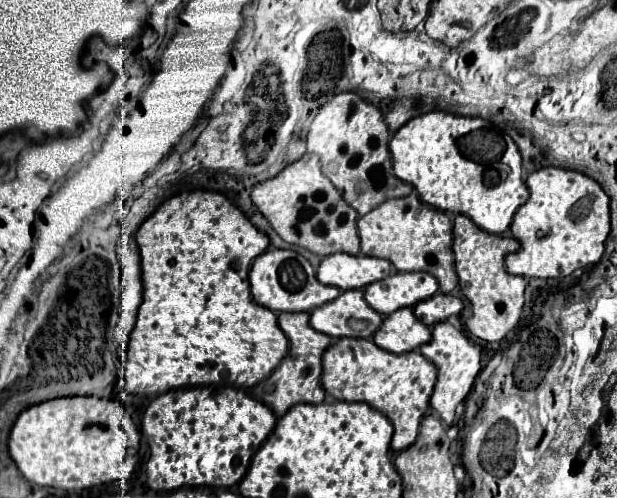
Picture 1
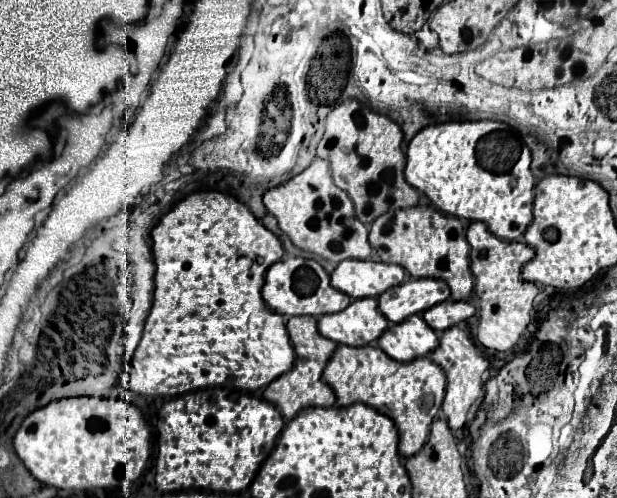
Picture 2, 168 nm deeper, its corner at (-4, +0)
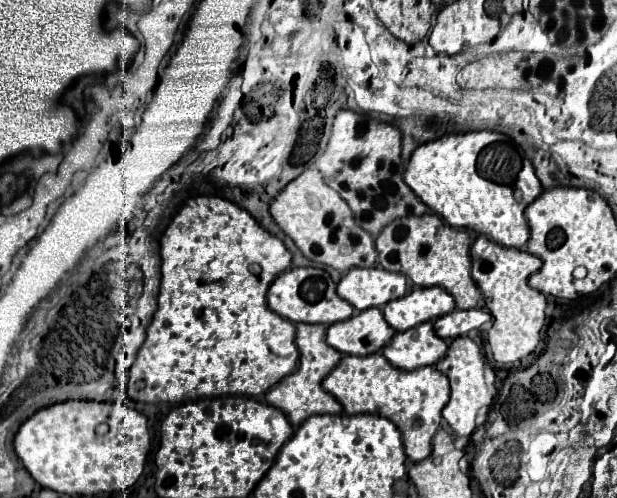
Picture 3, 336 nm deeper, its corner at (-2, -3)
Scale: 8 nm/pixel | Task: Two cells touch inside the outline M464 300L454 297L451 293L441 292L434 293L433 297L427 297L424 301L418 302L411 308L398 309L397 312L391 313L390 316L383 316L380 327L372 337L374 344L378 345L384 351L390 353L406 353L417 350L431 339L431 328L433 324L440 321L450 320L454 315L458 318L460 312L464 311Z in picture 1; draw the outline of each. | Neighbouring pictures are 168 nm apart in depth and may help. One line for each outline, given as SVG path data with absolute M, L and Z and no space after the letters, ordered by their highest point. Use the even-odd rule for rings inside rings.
M434 293L433 297L427 297L424 301L412 306L414 315L422 321L422 324L432 328L433 324L440 321L450 320L454 315L458 318L460 312L464 311L464 300L454 297L451 293Z
M411 307L383 316L372 339L380 349L399 354L417 350L430 341L431 335L431 328L419 321Z

